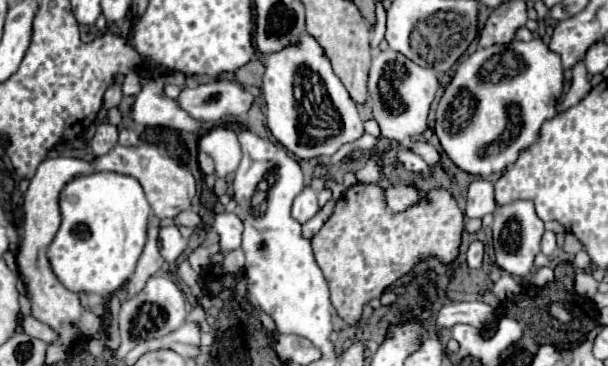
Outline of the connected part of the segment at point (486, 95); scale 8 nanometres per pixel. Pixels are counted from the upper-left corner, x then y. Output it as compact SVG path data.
M539 38L479 48L459 64L451 84L445 88L437 106L435 134L455 166L467 174L487 178L509 168L519 150L535 142L541 124L555 116L561 90L561 58Z

